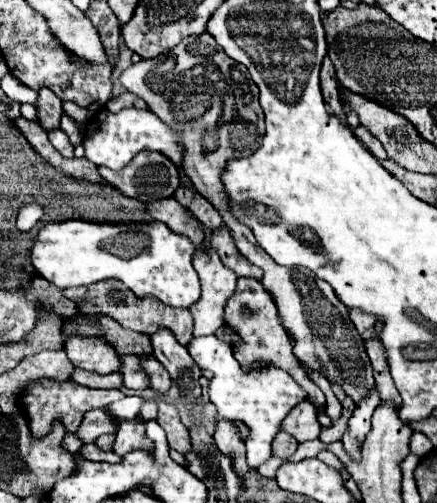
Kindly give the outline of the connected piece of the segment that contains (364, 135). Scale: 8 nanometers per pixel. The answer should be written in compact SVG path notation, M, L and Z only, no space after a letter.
M357 126L353 132L355 132L355 136L357 136L361 142L365 142L365 144L369 146L371 154L375 154L375 140L377 140L377 138L375 138L375 136L373 136L369 130L365 130L363 126Z

